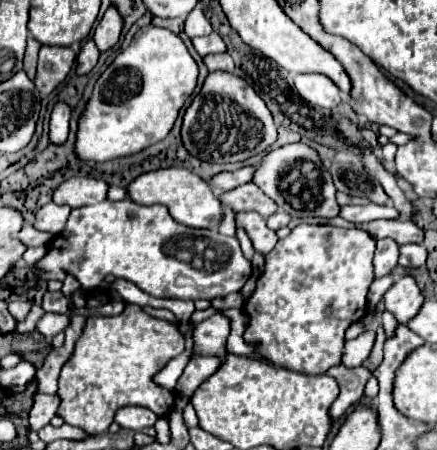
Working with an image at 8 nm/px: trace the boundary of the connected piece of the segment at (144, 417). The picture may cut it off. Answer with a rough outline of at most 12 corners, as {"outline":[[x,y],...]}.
{"outline":[[122,407],[114,421],[140,431],[156,423],[156,413],[146,407]]}

